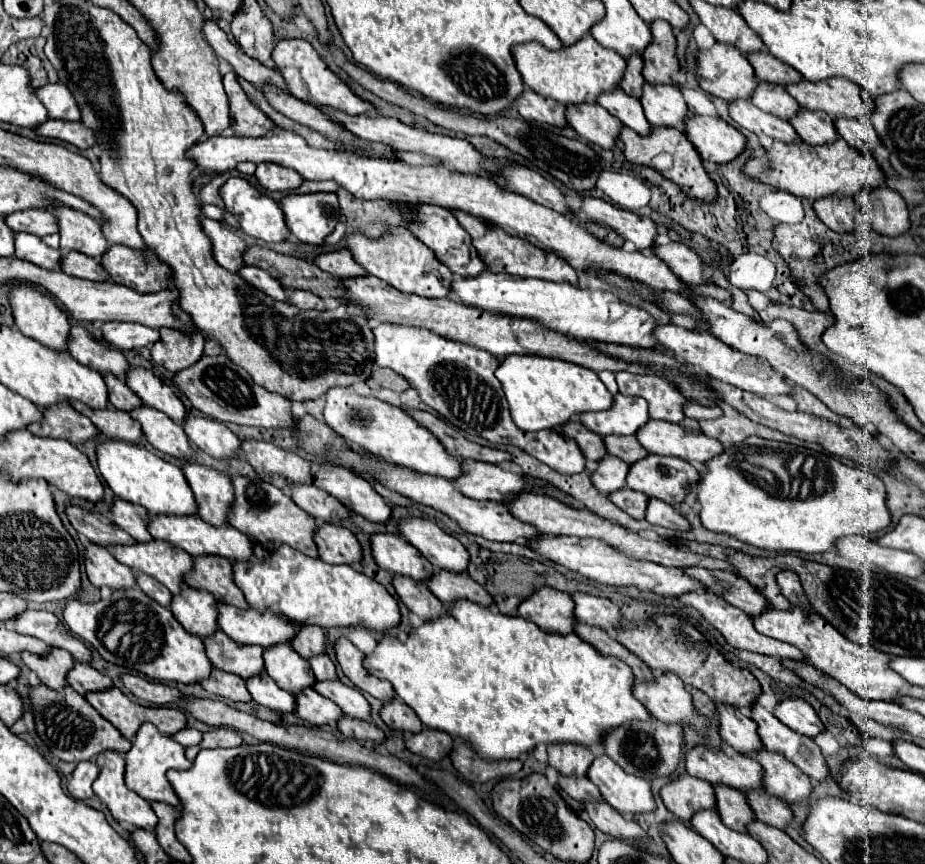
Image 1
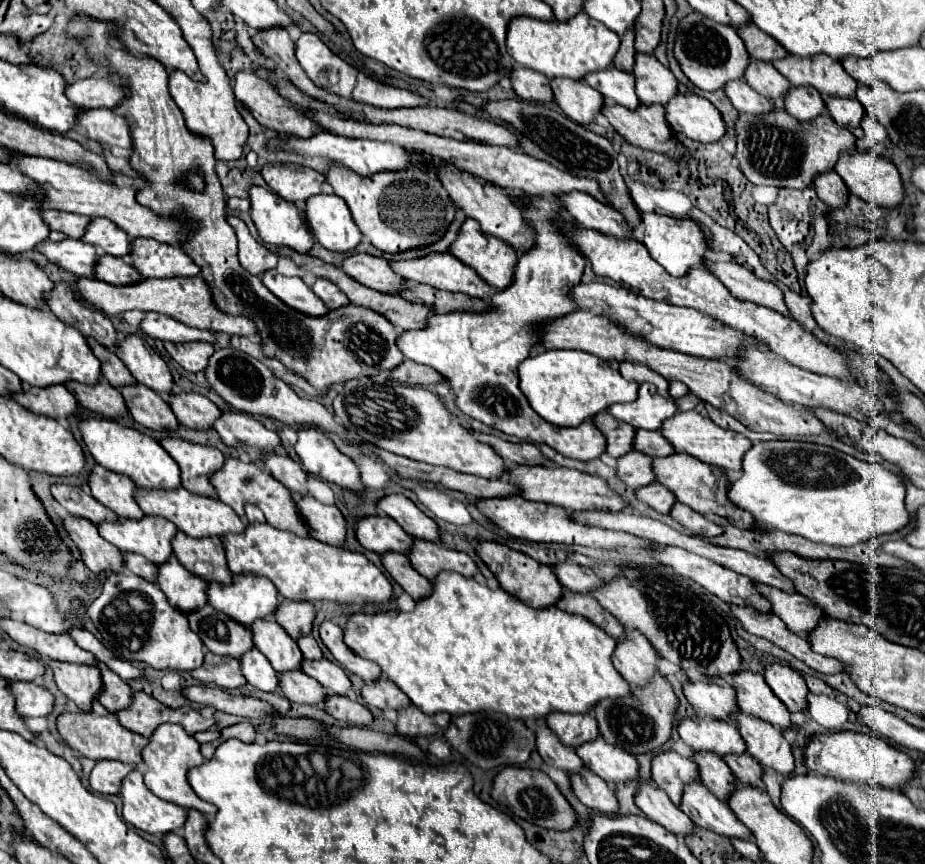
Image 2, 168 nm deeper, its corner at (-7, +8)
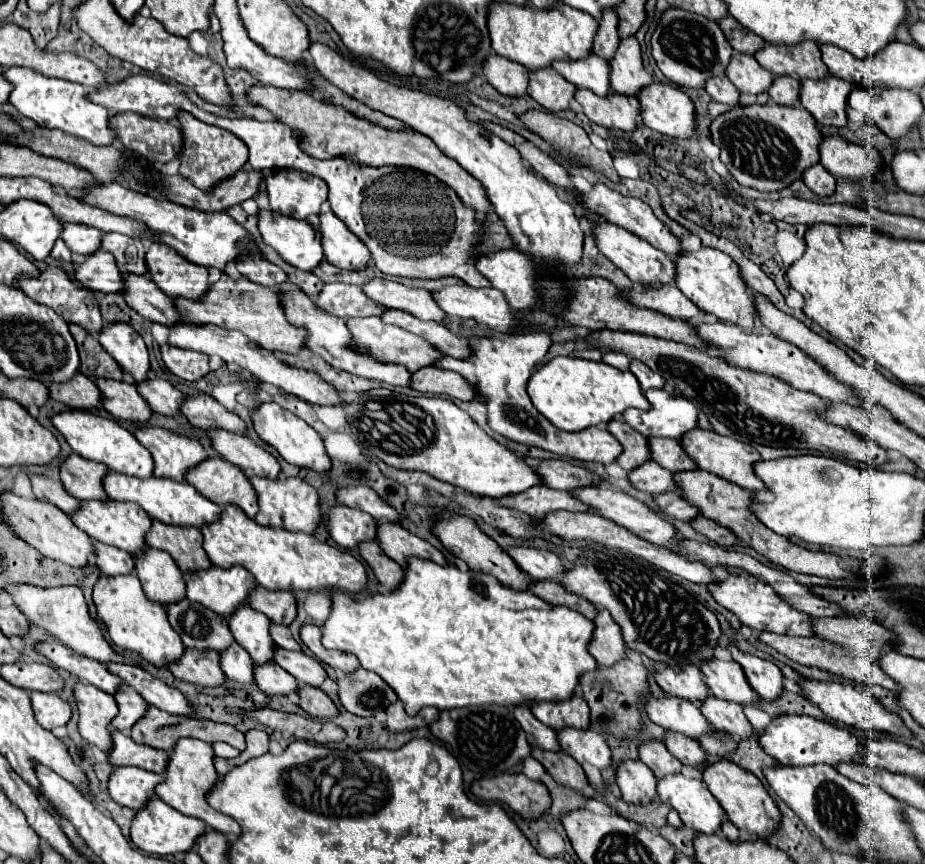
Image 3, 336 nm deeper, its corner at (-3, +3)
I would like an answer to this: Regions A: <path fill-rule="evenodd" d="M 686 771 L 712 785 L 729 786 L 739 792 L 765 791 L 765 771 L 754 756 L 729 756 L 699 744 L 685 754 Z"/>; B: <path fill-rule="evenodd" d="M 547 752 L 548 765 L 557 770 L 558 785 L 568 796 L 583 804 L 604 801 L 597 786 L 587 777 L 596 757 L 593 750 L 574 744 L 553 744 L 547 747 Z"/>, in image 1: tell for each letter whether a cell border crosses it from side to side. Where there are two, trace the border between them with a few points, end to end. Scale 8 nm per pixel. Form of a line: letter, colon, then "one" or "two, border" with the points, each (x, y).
A: one
B: two, border (559, 775), (573, 775), (586, 777)

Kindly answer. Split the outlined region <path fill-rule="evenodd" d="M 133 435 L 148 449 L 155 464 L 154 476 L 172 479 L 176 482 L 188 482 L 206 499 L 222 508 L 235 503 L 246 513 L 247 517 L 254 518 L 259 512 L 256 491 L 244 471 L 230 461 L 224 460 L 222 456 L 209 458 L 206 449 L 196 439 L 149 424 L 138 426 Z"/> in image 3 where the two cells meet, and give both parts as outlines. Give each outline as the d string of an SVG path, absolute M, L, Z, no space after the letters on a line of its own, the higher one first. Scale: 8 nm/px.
M145 424L145 426L138 426L133 435L148 449L155 464L154 476L156 477L185 482L186 473L189 473L192 468L209 458L206 449L196 439L168 431L168 429Z
M222 456L210 457L196 465L186 473L185 482L222 508L235 503L251 518L259 512L257 494L249 477Z

